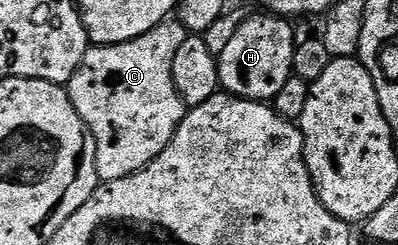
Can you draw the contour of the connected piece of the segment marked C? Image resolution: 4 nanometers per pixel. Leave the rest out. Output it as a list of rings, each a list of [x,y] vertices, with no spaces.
[[[170,17],[161,22],[155,29],[148,30],[142,37],[133,38],[129,42],[116,43],[113,46],[90,46],[89,52],[85,54],[83,61],[79,65],[79,69],[75,69],[75,73],[67,85],[69,100],[75,105],[79,117],[83,117],[83,121],[89,126],[89,133],[95,137],[95,145],[97,146],[97,177],[100,182],[119,181],[119,177],[131,177],[131,173],[139,173],[151,161],[155,161],[155,157],[159,157],[159,153],[163,153],[163,149],[167,149],[167,145],[173,139],[173,135],[176,133],[182,119],[184,119],[187,110],[185,103],[175,89],[175,77],[173,76],[175,53],[179,53],[180,46],[183,45],[187,38],[189,38],[189,34],[186,27],[175,17]]]

